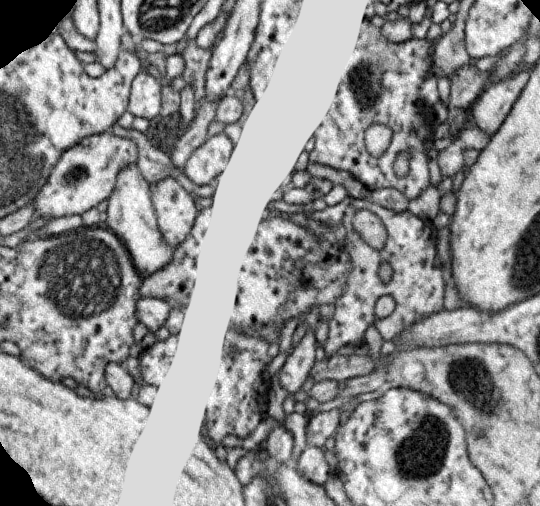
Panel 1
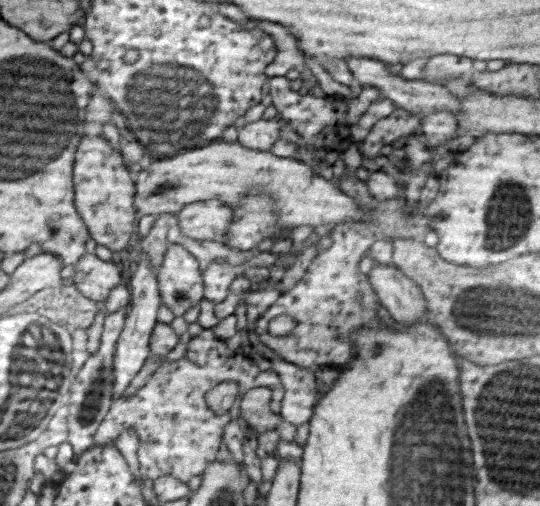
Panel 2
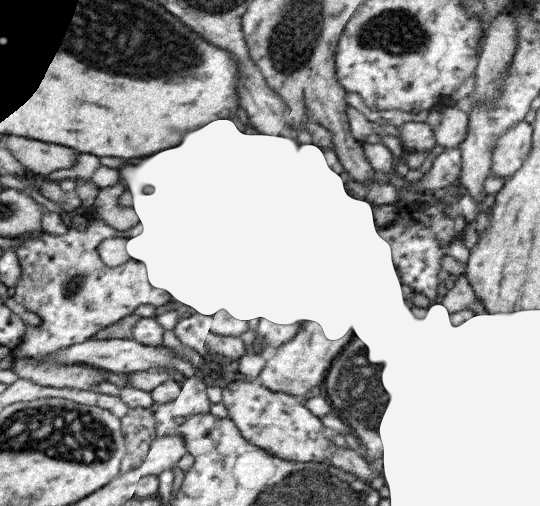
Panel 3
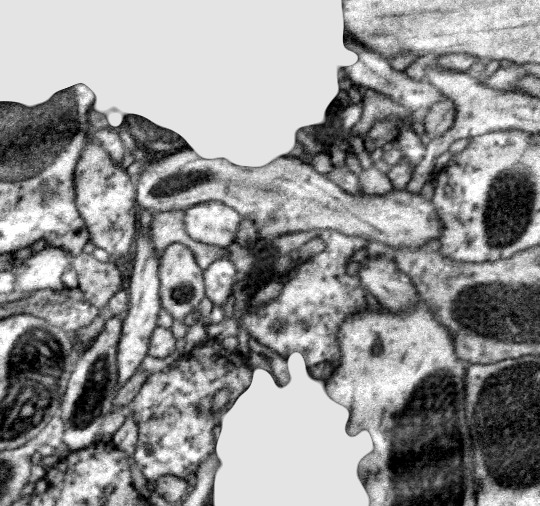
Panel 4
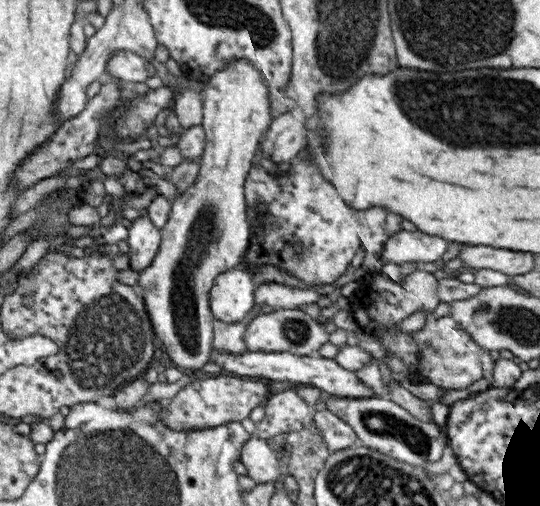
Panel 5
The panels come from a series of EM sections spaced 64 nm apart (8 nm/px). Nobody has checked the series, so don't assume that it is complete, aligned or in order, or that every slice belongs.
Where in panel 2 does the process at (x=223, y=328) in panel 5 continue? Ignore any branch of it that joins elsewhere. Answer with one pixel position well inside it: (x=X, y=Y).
(x=164, y=233)

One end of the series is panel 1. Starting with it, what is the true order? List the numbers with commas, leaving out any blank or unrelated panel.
1, 3, 2, 4, 5

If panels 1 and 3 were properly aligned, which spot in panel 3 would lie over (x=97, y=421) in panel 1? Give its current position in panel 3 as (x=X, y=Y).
(x=501, y=302)

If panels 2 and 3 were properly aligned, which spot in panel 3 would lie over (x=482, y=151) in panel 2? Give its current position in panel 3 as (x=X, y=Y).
(x=451, y=83)

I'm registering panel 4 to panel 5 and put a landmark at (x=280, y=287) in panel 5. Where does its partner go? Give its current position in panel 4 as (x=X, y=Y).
(x=226, y=273)

